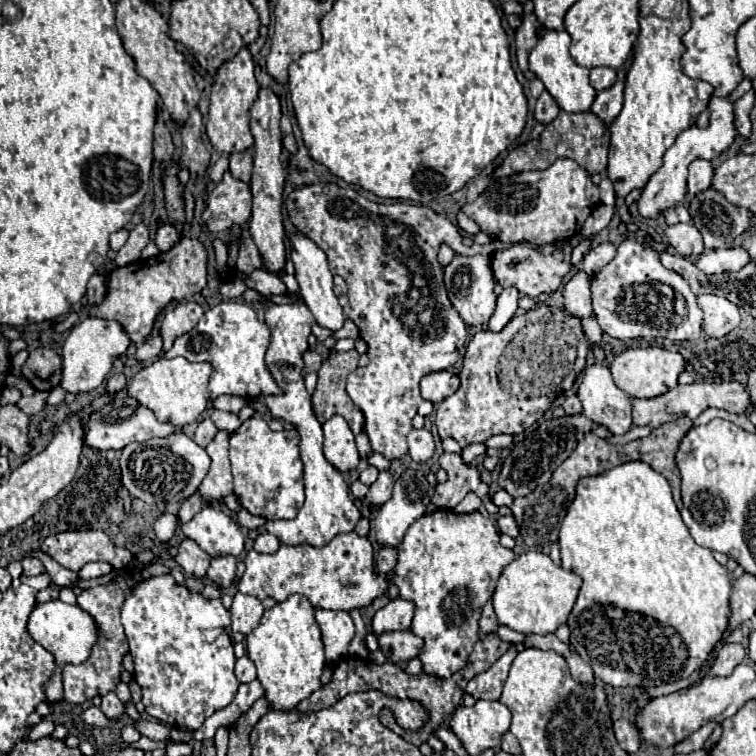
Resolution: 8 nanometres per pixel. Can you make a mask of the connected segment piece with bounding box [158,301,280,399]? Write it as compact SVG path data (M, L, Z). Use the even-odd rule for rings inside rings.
M226 301L208 309L192 331L180 335L170 347L170 351L162 351L158 357L164 359L184 357L192 363L208 361L214 369L210 377L210 399L216 399L220 395L242 395L246 399L252 399L262 393L264 395L280 393L278 385L274 383L264 363L268 343L270 329L258 319L256 311L248 303Z

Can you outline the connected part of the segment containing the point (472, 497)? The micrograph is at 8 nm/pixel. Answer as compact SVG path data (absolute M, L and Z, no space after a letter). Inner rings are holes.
M471 492L453 509L453 512L457 514L471 513L478 510L481 504L482 500L474 492Z

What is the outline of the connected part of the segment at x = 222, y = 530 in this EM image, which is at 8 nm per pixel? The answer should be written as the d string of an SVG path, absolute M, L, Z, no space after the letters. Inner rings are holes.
M204 507L190 523L182 525L186 537L194 539L208 555L240 555L244 549L244 537L234 519L216 507Z

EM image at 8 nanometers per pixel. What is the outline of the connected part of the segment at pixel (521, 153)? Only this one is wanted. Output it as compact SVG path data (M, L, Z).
M560 111L560 115L546 125L542 135L538 139L532 139L514 151L508 153L504 159L502 167L494 171L494 177L502 175L512 175L520 171L532 171L532 169L546 169L550 167L558 157L570 157L574 159L580 167L584 167L590 175L606 171L608 163L608 149L610 149L610 131L608 127L590 111L584 113L566 113Z

